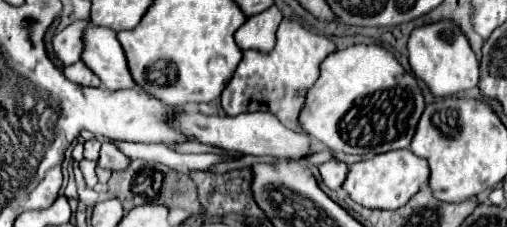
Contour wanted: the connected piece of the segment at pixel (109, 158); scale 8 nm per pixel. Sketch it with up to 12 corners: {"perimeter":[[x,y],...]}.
{"perimeter":[[103,142],[97,164],[121,170],[129,164],[115,144]]}

